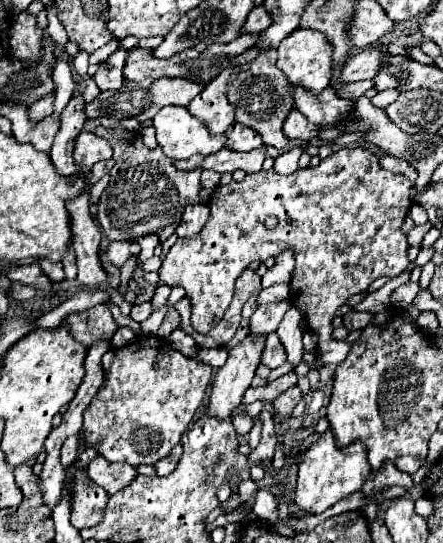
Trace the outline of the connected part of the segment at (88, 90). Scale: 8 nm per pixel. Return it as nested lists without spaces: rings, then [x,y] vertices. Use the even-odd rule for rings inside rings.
[[[85,78],[78,84],[83,87],[83,98],[86,102],[93,101],[100,94],[100,89],[97,87],[93,78]]]

